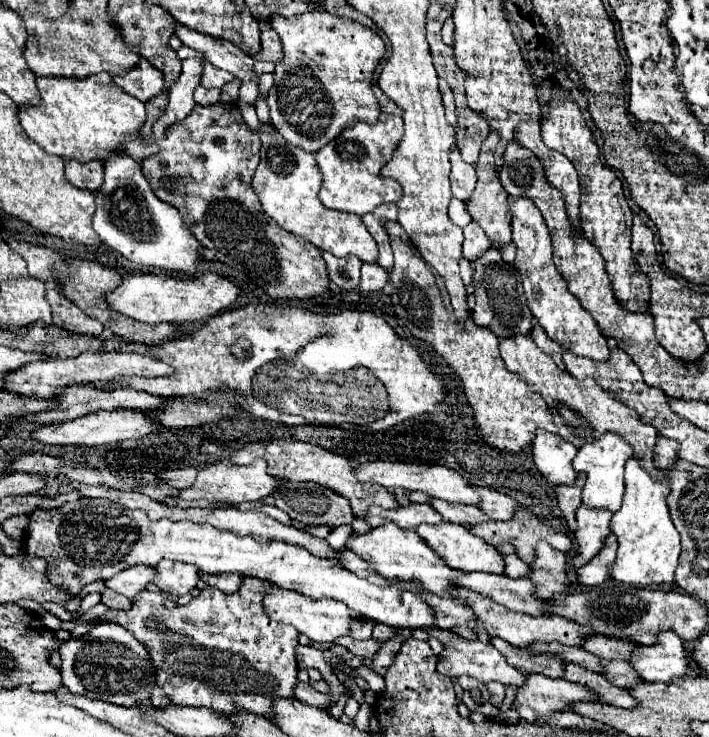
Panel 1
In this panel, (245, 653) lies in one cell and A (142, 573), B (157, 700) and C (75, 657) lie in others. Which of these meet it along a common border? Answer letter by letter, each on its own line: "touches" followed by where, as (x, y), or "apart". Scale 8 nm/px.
A: touches (139, 594)
B: touches (164, 692)
C: touches (133, 635)

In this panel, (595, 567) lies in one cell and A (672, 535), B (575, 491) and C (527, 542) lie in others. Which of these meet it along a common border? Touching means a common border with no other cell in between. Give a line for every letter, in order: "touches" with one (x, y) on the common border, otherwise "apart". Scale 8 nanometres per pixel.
A: touches (616, 553)
B: apart
C: apart

